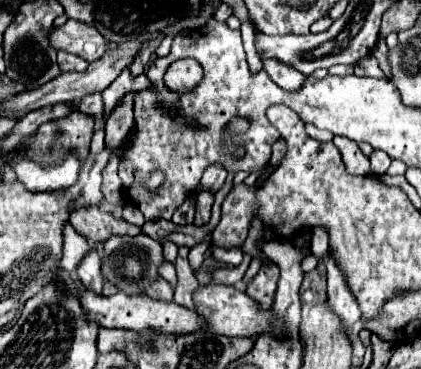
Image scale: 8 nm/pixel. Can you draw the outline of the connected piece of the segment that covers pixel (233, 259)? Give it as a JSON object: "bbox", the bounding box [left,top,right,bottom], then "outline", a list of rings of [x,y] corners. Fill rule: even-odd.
{"bbox":[212,246,242,266],"outline":[[[214,246],[212,248],[214,252],[214,258],[224,262],[224,264],[230,264],[230,266],[238,266],[242,262],[242,250],[240,248],[230,248],[230,250],[224,250],[224,248],[218,248]]]}

